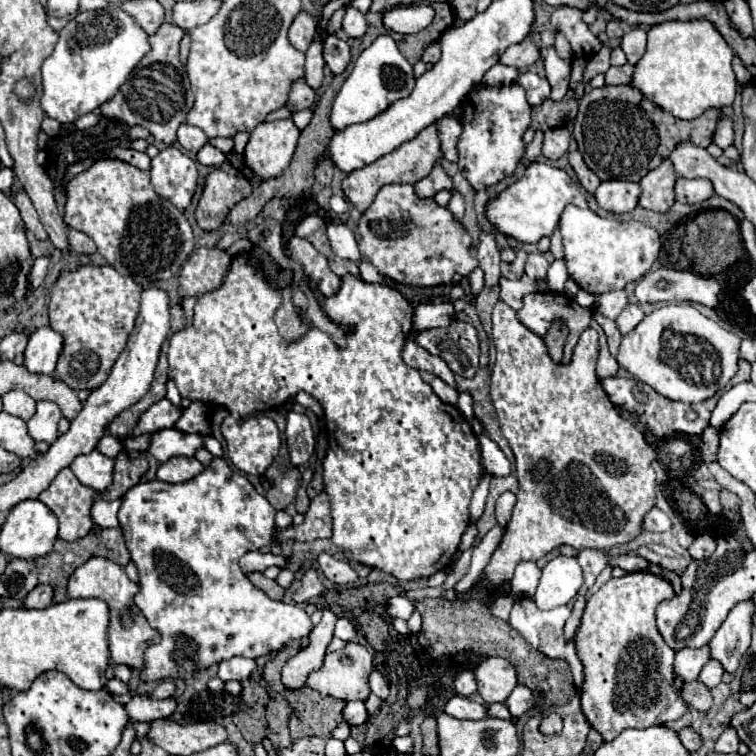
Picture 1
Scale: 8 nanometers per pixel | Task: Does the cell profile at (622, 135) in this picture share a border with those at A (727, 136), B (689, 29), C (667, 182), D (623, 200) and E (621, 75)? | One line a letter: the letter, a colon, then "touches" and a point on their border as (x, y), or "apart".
A: touches (717, 124)
B: touches (667, 110)
C: touches (652, 168)
D: touches (620, 179)
E: touches (617, 84)

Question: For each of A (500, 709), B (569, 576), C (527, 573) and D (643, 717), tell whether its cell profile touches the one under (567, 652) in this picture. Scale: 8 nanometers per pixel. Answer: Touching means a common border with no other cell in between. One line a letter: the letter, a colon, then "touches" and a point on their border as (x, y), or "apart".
A: apart
B: touches (549, 609)
C: touches (524, 596)
D: touches (581, 663)

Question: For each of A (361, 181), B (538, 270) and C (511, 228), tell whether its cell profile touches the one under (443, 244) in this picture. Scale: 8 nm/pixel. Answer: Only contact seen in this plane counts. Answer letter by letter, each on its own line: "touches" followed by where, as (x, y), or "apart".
A: touches (380, 188)
B: apart
C: apart

